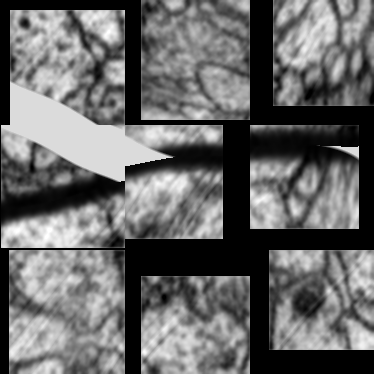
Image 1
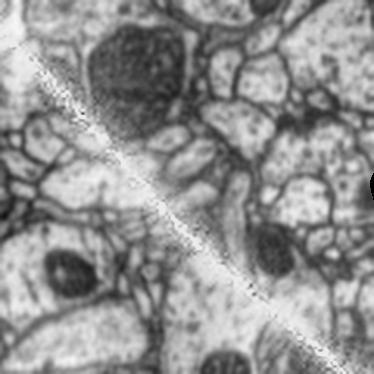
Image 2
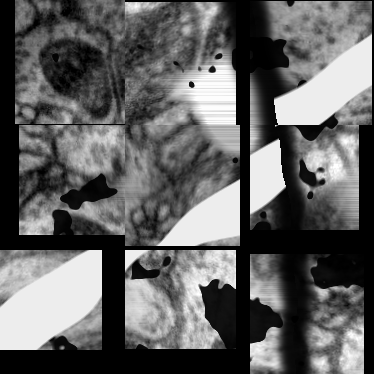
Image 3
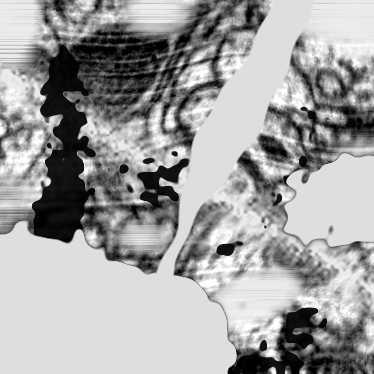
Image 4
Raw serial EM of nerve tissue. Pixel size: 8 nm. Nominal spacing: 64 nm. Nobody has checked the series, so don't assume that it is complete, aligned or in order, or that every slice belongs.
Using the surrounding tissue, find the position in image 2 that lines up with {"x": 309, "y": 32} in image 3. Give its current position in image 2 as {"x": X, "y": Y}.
{"x": 339, "y": 48}

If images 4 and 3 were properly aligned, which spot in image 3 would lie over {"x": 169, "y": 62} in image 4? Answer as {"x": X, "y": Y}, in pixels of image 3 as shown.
{"x": 204, "y": 53}

